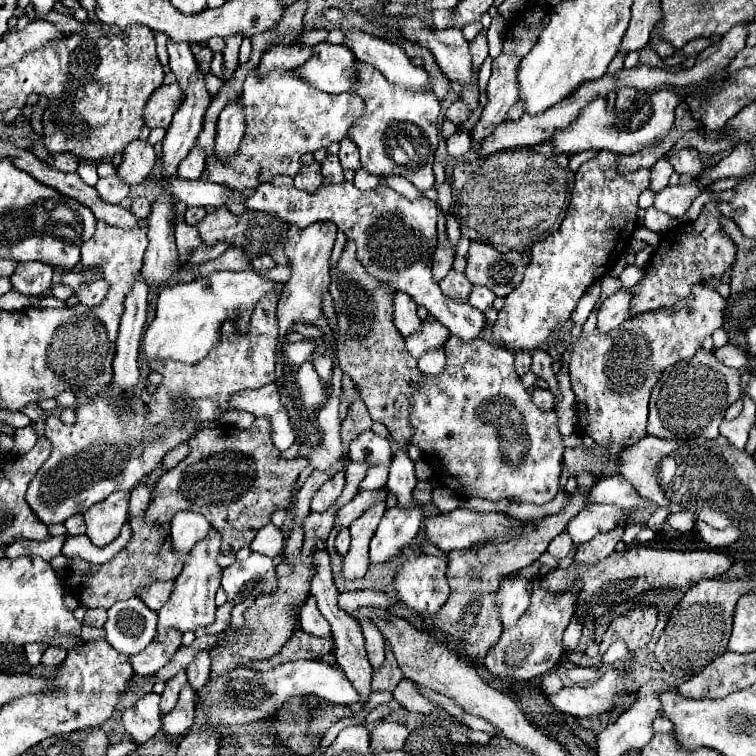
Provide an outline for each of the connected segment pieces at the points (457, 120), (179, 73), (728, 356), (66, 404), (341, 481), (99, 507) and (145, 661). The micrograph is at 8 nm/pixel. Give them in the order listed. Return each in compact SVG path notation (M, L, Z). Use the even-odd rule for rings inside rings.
M458 98L456 102L452 102L450 108L446 110L446 118L450 118L456 126L460 126L464 120L468 120L468 116L470 116L470 110L468 110L468 106L464 104L462 98Z
M168 42L168 54L170 54L170 70L176 74L176 82L180 84L182 94L186 96L188 80L192 76L198 76L198 64L194 60L194 54L188 44L182 42Z
M726 344L718 350L714 350L714 356L730 368L744 368L746 362L748 362L748 358L744 358L744 352L736 350L736 346L732 346L732 344Z
M64 391L60 393L56 398L55 398L58 407L60 408L71 408L71 409L76 409L78 404L77 404L77 399L74 395L74 393L70 391Z
M340 470L338 474L334 474L334 478L330 478L312 498L312 510L314 512L324 512L328 510L342 494L346 486L346 478L344 478L344 470Z
M128 492L110 494L84 512L86 536L94 546L106 546L118 538L122 524L128 520Z
M178 630L168 632L162 642L152 642L142 652L130 656L130 664L136 670L136 674L140 674L140 676L154 674L178 652L180 644L182 644L182 634Z

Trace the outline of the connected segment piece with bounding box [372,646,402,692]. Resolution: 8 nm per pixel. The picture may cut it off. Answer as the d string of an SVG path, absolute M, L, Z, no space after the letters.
M386 646L386 662L380 670L374 670L374 674L372 674L372 690L392 692L400 680L402 680L402 672L398 668L398 662L396 662L392 650L388 650L388 646Z

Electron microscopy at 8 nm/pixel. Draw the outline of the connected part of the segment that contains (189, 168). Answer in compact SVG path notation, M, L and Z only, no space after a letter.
M194 148L178 166L178 176L186 180L196 180L204 172L204 152L200 148Z

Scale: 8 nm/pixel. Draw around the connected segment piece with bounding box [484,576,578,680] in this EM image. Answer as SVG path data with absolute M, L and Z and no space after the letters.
M538 576L532 582L534 582L534 586L532 586L528 610L520 616L520 622L516 622L516 626L512 630L502 632L496 648L492 648L484 660L486 670L496 678L532 680L532 678L552 670L564 652L560 640L562 640L562 632L566 630L566 626L574 614L578 590L564 592L564 594L552 594L540 586Z

